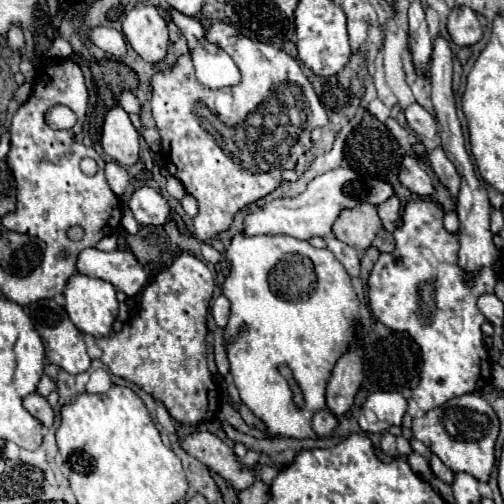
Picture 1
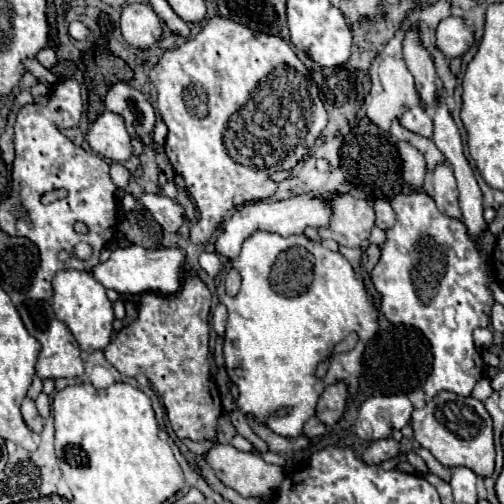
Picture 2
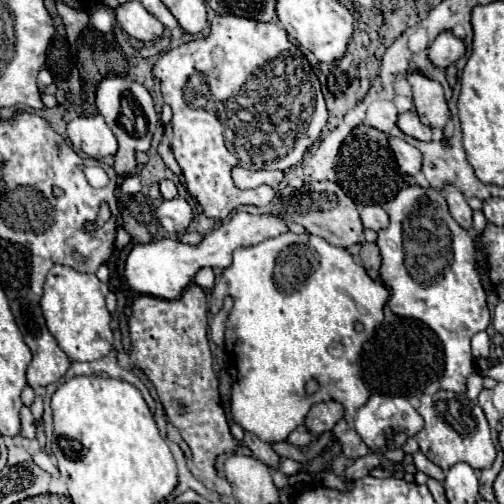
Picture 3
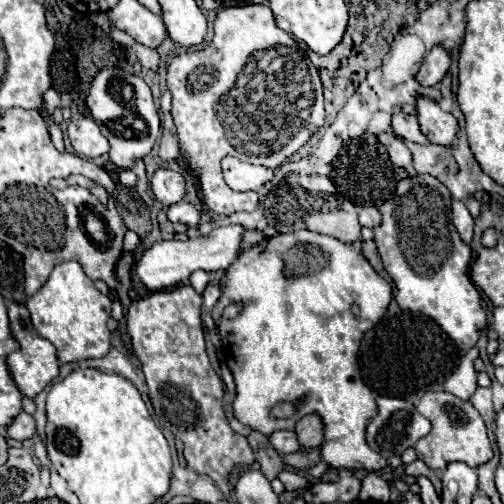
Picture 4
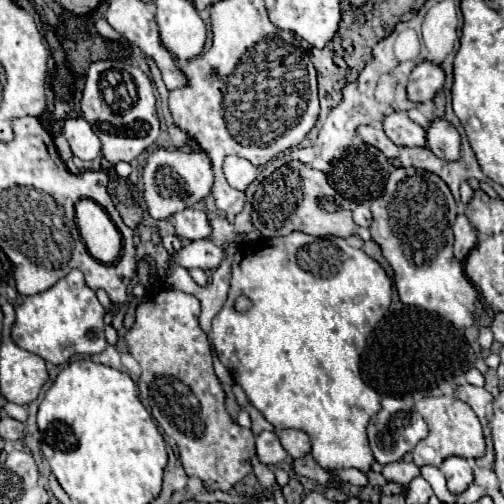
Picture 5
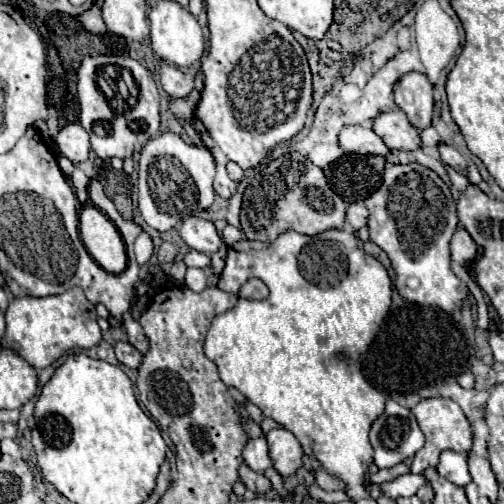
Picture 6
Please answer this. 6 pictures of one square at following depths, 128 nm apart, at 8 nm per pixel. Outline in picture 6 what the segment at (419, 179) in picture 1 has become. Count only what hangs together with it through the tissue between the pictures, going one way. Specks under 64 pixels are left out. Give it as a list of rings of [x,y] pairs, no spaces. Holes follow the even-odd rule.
[[[346,126],[340,132],[340,144],[346,152],[356,152],[356,154],[386,156],[390,152],[390,148],[384,144],[384,140],[378,134],[364,126]]]

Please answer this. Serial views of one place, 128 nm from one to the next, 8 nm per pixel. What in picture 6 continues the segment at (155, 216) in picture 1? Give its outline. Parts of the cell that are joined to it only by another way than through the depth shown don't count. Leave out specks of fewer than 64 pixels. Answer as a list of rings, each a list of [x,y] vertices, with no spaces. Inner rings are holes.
[[[188,216],[188,220],[182,220],[178,224],[178,234],[190,248],[204,254],[214,254],[222,244],[214,224],[200,216]]]

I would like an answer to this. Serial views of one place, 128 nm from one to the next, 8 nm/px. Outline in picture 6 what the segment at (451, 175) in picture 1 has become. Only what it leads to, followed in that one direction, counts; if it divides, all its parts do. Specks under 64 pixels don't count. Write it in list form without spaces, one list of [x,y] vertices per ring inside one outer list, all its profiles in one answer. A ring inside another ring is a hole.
[[[458,226],[452,242],[450,242],[450,250],[452,250],[452,270],[456,276],[460,276],[466,286],[470,288],[470,292],[474,294],[476,302],[478,302],[478,328],[482,328],[484,332],[488,332],[488,312],[486,312],[486,302],[484,302],[484,294],[480,290],[480,286],[476,284],[476,280],[470,274],[470,262],[476,258],[476,244],[470,238],[470,234],[466,232],[466,228]]]

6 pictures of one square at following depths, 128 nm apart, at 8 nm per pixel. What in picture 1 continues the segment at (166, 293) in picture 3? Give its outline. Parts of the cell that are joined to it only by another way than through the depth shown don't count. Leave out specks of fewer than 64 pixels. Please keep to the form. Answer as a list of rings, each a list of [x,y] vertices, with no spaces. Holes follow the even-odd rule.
[[[334,168],[320,176],[316,176],[306,192],[302,192],[296,198],[278,198],[270,204],[266,204],[260,210],[254,210],[246,216],[244,222],[244,234],[290,234],[300,240],[308,240],[312,236],[328,236],[332,234],[332,224],[340,216],[344,208],[354,208],[364,202],[368,204],[382,204],[394,196],[394,188],[388,180],[378,180],[372,176],[360,176],[352,168]],[[86,248],[78,254],[76,272],[108,280],[128,296],[136,296],[150,282],[150,270],[140,266],[132,252],[124,250],[102,252],[98,248]]]

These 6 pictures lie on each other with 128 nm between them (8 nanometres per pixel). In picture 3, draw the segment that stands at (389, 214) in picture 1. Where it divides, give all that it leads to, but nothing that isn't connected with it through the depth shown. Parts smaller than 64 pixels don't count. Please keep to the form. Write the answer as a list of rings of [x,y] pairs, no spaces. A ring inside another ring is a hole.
[[[376,204],[374,206],[364,206],[362,212],[360,212],[360,218],[362,218],[362,222],[364,222],[366,228],[372,228],[376,232],[388,226],[388,214],[386,214],[386,210],[380,208],[380,206],[376,206]]]

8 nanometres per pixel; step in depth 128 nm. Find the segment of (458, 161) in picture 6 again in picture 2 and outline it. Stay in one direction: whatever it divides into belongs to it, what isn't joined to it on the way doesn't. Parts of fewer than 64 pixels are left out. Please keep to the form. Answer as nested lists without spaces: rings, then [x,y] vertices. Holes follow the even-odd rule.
[[[418,24],[406,30],[404,60],[406,60],[408,70],[412,72],[412,76],[416,80],[416,90],[420,94],[422,106],[436,104],[438,76],[436,76],[434,62],[430,58],[430,52],[420,42],[420,26]]]

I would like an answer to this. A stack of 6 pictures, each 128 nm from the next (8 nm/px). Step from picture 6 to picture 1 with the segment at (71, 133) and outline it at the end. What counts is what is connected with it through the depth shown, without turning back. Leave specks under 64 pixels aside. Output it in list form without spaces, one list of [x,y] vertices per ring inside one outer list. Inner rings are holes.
[[[116,106],[108,112],[102,126],[102,148],[122,166],[130,166],[138,162],[140,154],[140,134],[134,128],[130,116],[124,108]]]

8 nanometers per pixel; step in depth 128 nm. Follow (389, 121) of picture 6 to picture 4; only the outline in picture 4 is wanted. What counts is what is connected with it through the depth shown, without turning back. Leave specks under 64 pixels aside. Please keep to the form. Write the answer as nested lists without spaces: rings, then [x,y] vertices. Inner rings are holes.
[[[394,114],[392,118],[392,128],[394,128],[394,134],[404,138],[404,140],[410,140],[410,142],[418,142],[418,144],[428,144],[428,138],[420,132],[420,126],[418,126],[418,120],[414,114]]]

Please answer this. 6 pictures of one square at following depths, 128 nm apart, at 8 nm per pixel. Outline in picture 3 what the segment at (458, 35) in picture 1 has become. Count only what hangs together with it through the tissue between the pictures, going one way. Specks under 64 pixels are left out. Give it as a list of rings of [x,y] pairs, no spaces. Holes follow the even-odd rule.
[[[444,30],[442,34],[438,34],[438,38],[430,46],[430,60],[438,68],[446,68],[446,66],[454,64],[464,54],[466,54],[464,40],[454,36],[450,30]]]

